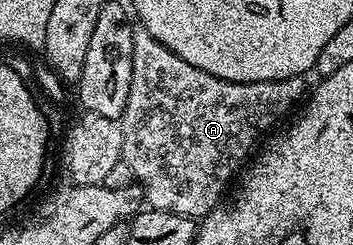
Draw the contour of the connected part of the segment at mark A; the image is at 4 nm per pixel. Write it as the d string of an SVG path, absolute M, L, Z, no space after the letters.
M142 26L136 27L133 34L133 86L129 86L129 102L125 102L125 110L121 117L124 132L122 163L129 166L132 177L137 181L139 187L143 189L144 201L157 212L168 212L169 214L190 216L192 218L206 217L207 213L213 211L220 201L224 199L223 191L226 190L227 183L234 178L235 171L239 167L242 169L248 157L256 151L255 143L258 142L259 135L262 132L269 131L282 116L288 115L287 117L290 117L296 111L295 103L299 99L299 103L304 99L305 93L309 88L309 84L306 84L305 81L306 79L303 76L290 76L284 80L234 84L228 80L217 78L205 70L197 70L197 66L189 66L189 62L185 62L185 58L177 58L177 54L173 54L173 50L161 46L161 42L157 42L157 38L153 38L153 34L149 34L149 30L145 30Z

